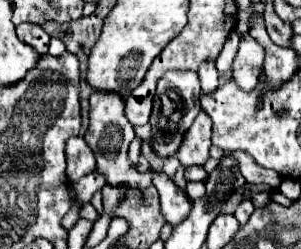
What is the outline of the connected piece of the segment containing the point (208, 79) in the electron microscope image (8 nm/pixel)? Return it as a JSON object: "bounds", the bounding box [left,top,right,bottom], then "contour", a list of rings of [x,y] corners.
{"bounds":[197,63,219,93],"contour":[[[203,63],[197,73],[199,73],[199,79],[201,79],[203,93],[213,93],[213,89],[219,87],[219,73],[217,73],[213,63]]]}

